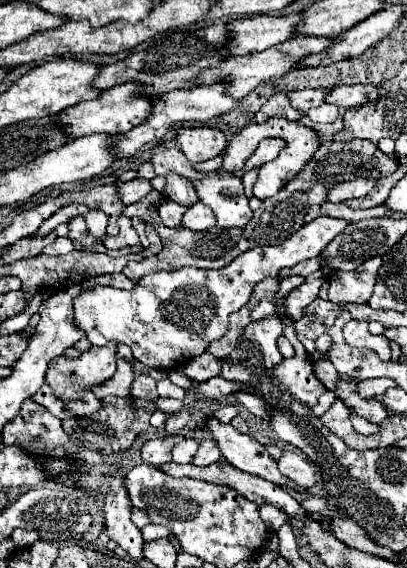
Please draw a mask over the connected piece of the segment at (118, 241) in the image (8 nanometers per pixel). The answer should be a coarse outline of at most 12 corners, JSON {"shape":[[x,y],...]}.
{"shape":[[119,218],[119,234],[103,244],[109,250],[129,248],[139,242],[131,220]]}

